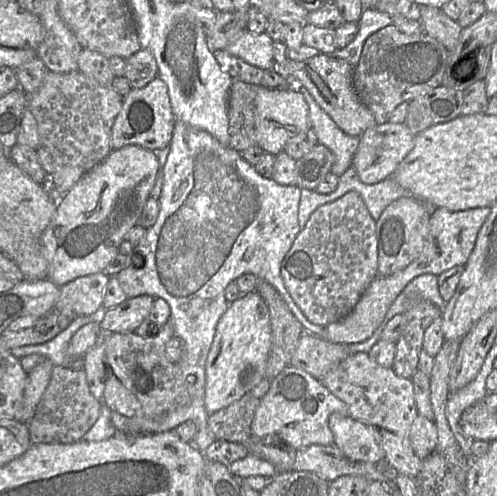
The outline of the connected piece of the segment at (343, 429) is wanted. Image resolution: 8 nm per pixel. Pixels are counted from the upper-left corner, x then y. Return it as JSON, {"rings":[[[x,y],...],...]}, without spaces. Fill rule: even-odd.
{"rings":[[[333,413],[330,416],[329,427],[334,435],[334,445],[350,460],[378,464],[385,458],[379,428],[364,424],[350,416],[343,416],[340,413]]]}

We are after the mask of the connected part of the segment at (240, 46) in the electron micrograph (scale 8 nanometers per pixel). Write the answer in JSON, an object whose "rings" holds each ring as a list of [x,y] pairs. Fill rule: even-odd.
{"rings":[[[246,30],[224,50],[248,64],[271,70],[274,62],[273,44],[274,41],[265,32],[255,34]]]}

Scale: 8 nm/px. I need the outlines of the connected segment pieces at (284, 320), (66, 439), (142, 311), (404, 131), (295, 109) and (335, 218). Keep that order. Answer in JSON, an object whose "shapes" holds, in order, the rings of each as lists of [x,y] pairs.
{"shapes":[[[[259,280],[256,290],[267,304],[270,315],[271,347],[266,376],[248,395],[262,398],[273,379],[287,366],[304,331],[307,331],[290,311],[285,300],[266,280]]],[[[57,365],[53,368],[49,384],[43,393],[33,418],[28,423],[32,444],[71,444],[82,439],[97,421],[102,401],[93,397],[87,383],[84,370],[72,370],[67,366]]],[[[140,295],[112,309],[101,306],[93,319],[99,322],[103,332],[132,333],[148,317],[154,300],[150,295]]],[[[382,123],[368,128],[360,137],[352,166],[365,184],[377,184],[395,172],[399,164],[413,149],[415,134],[405,123]]],[[[259,87],[255,100],[253,140],[265,152],[277,155],[284,152],[287,142],[312,129],[309,108],[301,93],[290,88]]],[[[348,192],[318,207],[281,263],[281,277],[293,301],[313,324],[325,327],[348,316],[378,276],[376,223],[362,197]]]]}

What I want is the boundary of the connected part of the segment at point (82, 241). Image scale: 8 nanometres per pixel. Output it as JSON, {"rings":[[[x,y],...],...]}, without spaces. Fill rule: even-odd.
{"rings":[[[127,145],[112,150],[102,162],[86,172],[59,199],[55,215],[42,234],[43,253],[49,265],[47,279],[57,286],[62,286],[80,276],[105,272],[117,258],[122,242],[138,224],[143,207],[151,196],[160,172],[160,162],[153,151],[138,145]]]}

